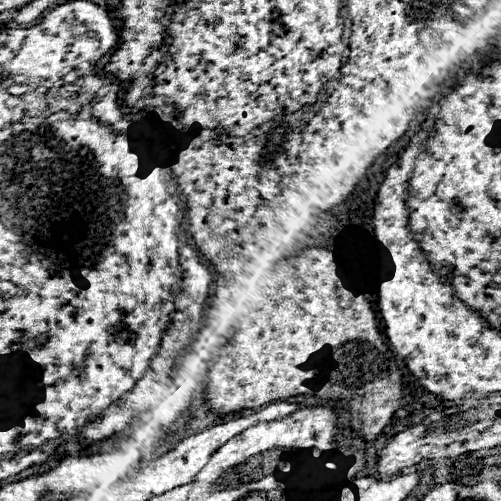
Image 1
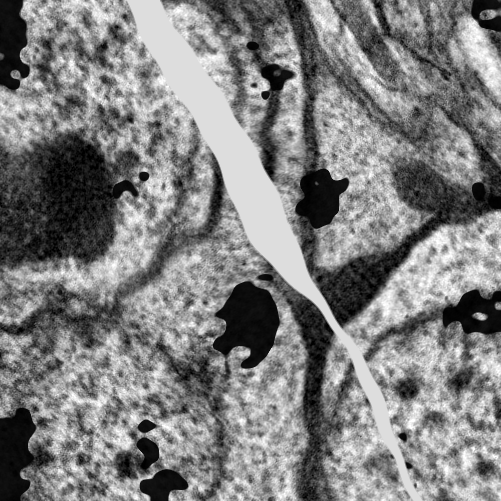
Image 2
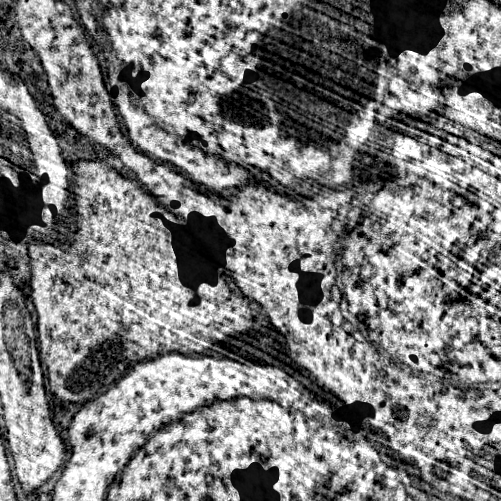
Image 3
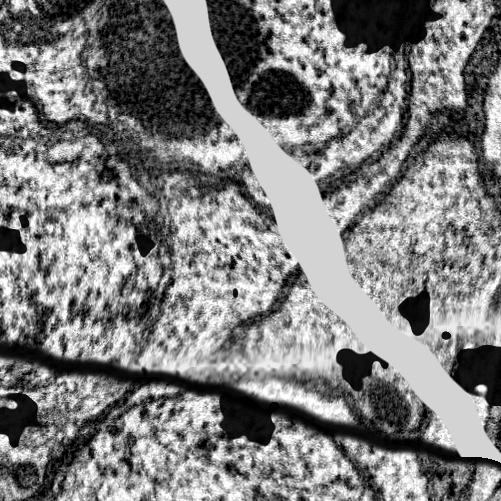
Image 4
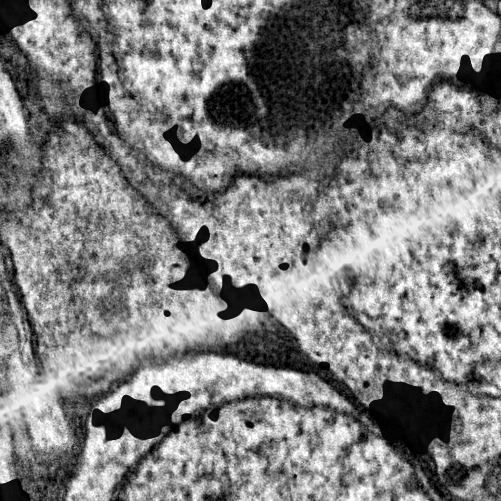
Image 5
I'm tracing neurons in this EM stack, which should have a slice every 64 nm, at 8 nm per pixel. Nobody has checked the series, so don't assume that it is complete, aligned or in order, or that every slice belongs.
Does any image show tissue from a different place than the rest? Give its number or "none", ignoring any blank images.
none

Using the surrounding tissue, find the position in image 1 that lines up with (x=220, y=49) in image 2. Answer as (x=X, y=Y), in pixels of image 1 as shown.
(x=102, y=396)

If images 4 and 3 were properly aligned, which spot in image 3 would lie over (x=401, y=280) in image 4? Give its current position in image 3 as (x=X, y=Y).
(x=132, y=280)

